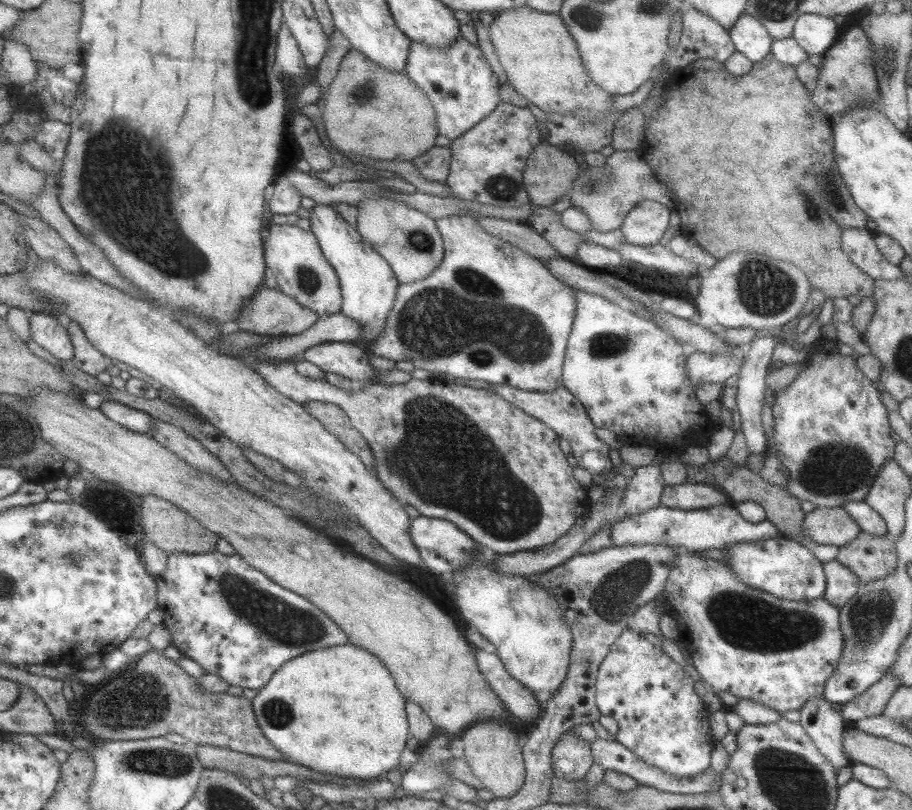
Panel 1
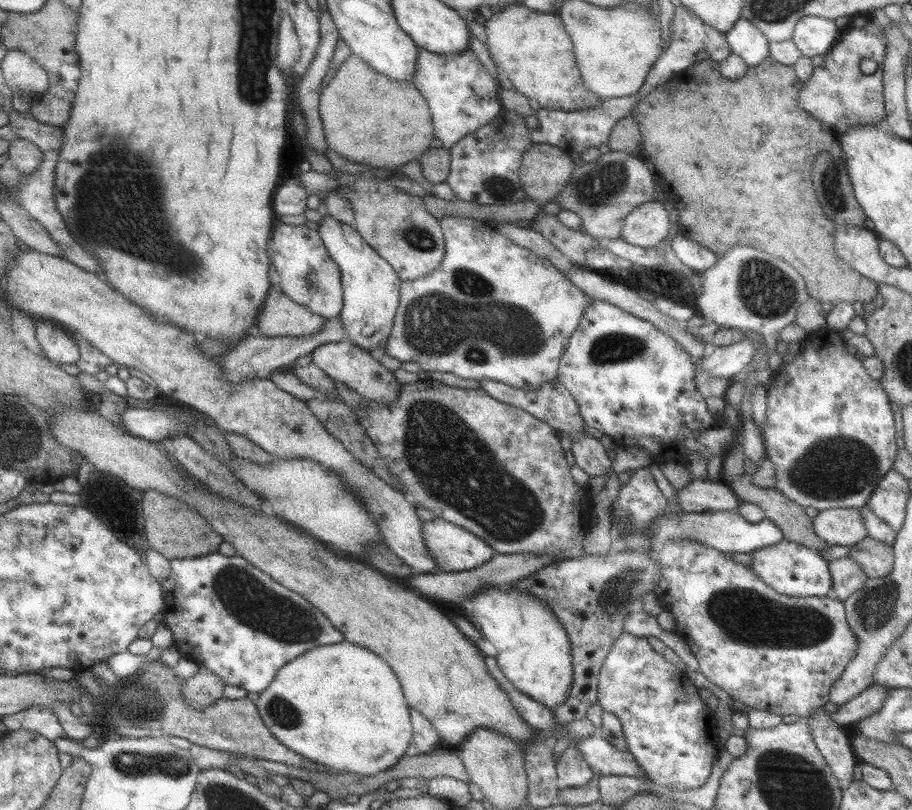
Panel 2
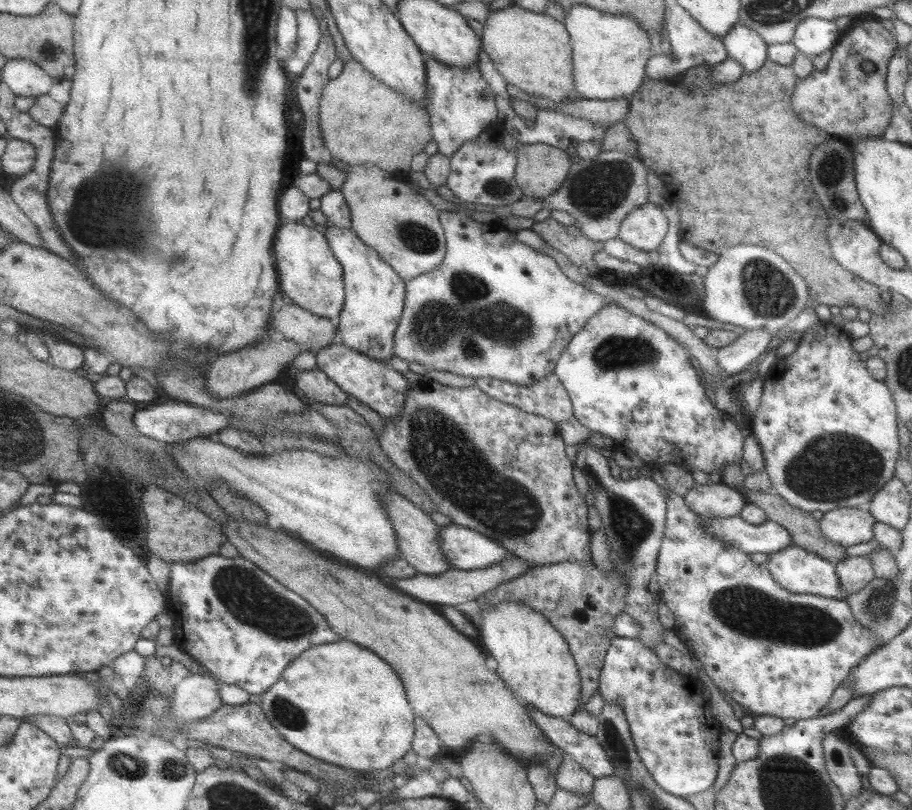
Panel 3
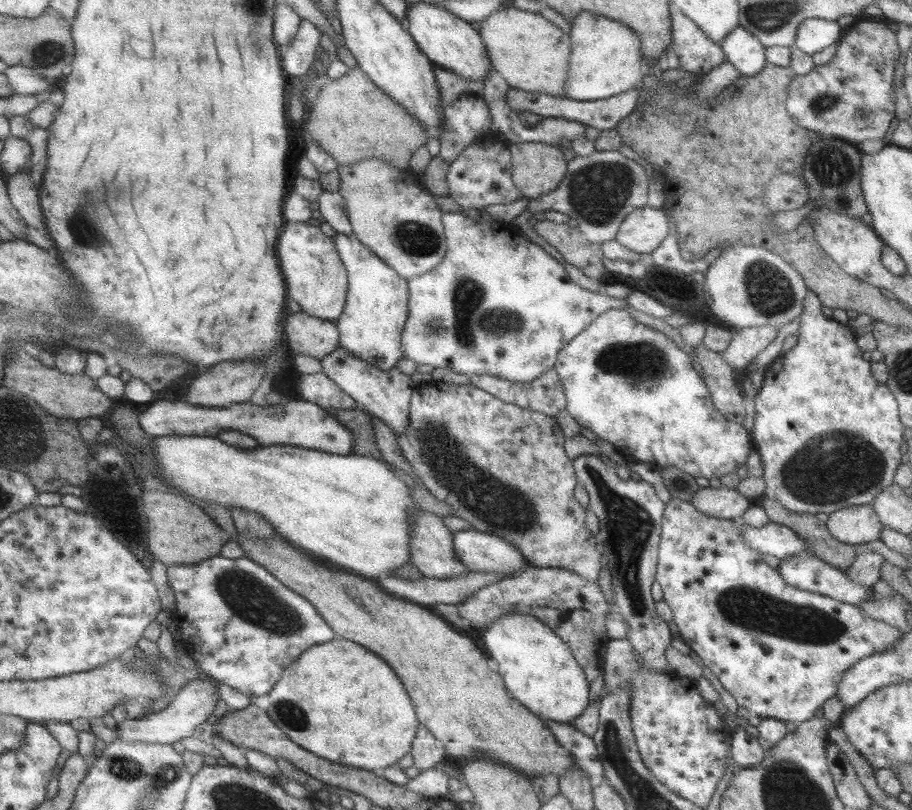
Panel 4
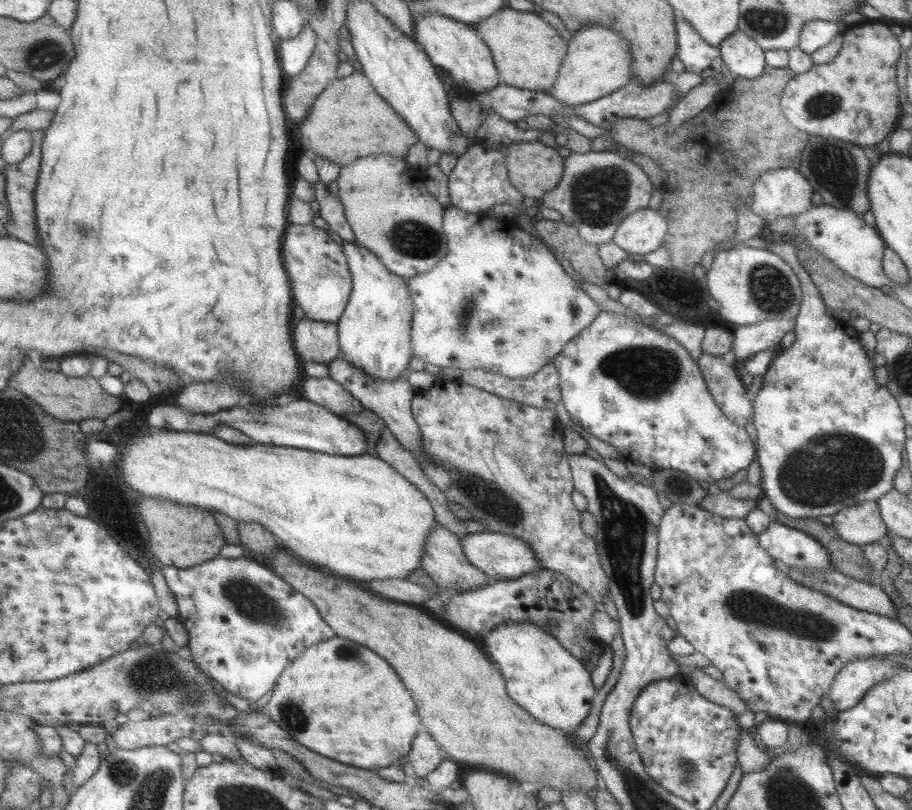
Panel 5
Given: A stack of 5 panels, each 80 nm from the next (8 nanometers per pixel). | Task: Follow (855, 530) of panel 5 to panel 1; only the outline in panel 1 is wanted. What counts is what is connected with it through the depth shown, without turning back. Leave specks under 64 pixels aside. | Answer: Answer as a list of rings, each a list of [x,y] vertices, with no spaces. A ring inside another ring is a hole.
[[[816,506],[804,514],[801,530],[819,545],[841,547],[859,536],[857,523],[840,506]]]

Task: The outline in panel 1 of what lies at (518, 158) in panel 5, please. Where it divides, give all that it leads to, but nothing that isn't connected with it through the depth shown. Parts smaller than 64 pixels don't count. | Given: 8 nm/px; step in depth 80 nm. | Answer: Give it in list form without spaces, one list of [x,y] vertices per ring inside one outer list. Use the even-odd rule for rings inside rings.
[[[541,142],[525,158],[522,174],[523,188],[532,205],[549,207],[571,189],[573,181],[578,177],[580,168],[573,156],[547,142]]]

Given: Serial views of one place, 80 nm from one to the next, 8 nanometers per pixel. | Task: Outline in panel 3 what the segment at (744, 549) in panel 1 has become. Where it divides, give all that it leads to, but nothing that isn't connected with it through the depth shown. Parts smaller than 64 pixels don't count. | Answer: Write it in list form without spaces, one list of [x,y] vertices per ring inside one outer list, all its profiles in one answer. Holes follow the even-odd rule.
[[[791,544],[791,546],[785,546],[785,550],[769,554],[764,566],[769,571],[769,575],[771,575],[771,579],[775,581],[775,584],[792,594],[813,594],[839,600],[845,600],[849,596],[849,592],[840,590],[839,579],[835,575],[834,565],[803,548],[799,548],[799,546]]]

